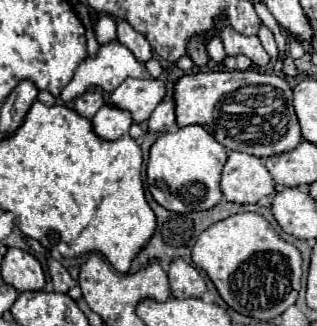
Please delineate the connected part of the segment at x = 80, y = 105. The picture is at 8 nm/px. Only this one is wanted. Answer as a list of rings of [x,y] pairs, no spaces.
[[[87,91],[75,99],[73,111],[85,119],[93,119],[93,115],[101,109],[101,105],[105,105],[105,95],[99,91]]]

